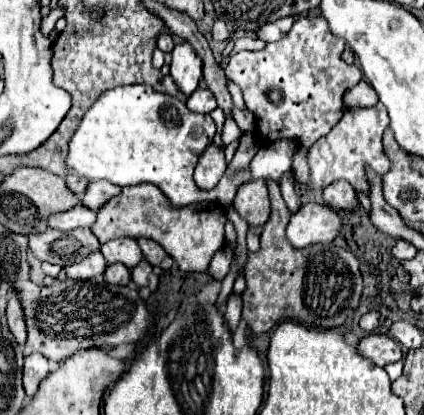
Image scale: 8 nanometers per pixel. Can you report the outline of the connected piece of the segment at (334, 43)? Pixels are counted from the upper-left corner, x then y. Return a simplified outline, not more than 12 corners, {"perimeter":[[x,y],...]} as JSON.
{"perimeter":[[296,18],[226,76],[258,140],[296,142],[292,172],[362,80],[326,18]]}

